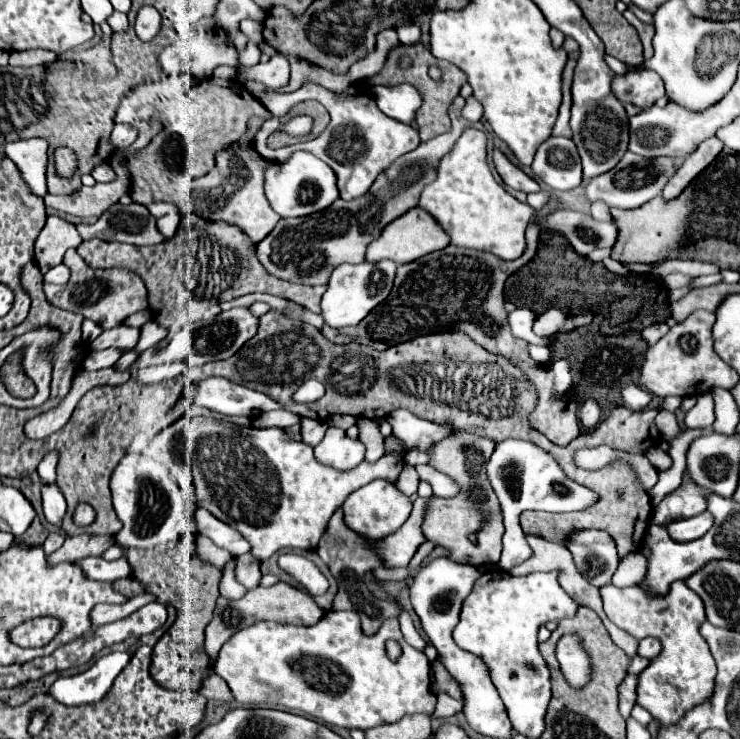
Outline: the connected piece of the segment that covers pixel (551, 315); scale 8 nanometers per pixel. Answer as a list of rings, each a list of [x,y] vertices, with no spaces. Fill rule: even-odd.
[[[550,308],[541,315],[536,316],[533,323],[533,331],[539,337],[555,335],[565,325],[567,315],[560,309]]]

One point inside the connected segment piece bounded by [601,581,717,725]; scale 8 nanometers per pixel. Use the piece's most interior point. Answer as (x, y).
(681, 676)

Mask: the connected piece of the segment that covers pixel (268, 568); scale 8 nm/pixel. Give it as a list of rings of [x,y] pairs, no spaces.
[[[281,549],[281,551],[277,551],[275,555],[271,555],[267,561],[261,561],[261,571],[263,571],[263,573],[273,573],[273,575],[281,577],[281,569],[277,567],[277,559],[279,559],[281,553],[287,553],[287,551],[289,551],[289,549]]]

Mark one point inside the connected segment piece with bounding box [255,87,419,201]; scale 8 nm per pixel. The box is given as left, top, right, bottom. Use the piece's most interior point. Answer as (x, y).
(368, 141)

